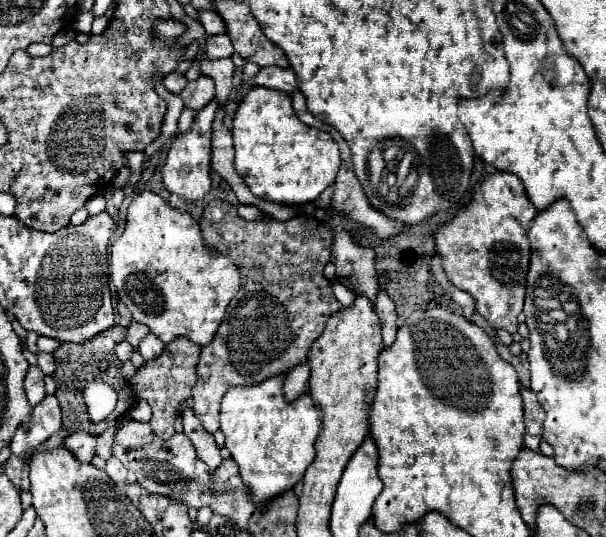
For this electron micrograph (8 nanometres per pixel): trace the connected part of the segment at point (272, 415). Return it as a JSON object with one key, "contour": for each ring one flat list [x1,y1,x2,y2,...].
{"contour":[[274,376,272,380,264,380,262,384,250,386,250,388,230,388,220,404,220,430,226,438,226,448,230,450,230,456,234,458,240,478,250,490,252,502,256,508,266,508,266,504,280,494,292,490,302,478,306,468,316,458,314,442,320,432,320,412,314,406,310,396,300,396,294,402,286,402,282,394,282,382,284,376]]}

